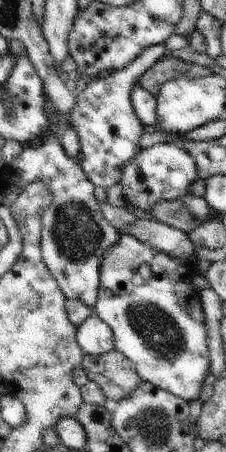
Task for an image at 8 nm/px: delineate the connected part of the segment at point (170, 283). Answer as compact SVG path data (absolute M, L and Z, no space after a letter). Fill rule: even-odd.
M121 233L119 240L101 258L100 284L94 313L113 331L114 349L131 360L142 381L168 390L187 402L199 398L209 372L209 348L205 313L199 290L195 286L194 268L187 260L171 258L153 250L134 236Z

